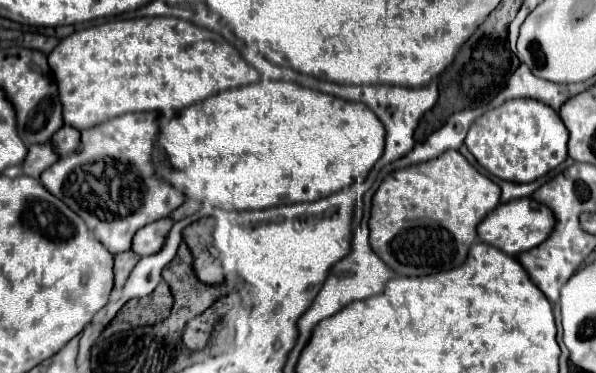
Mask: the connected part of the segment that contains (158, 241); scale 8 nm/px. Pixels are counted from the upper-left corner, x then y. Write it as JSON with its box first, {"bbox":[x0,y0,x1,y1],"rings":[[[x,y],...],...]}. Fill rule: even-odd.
{"bbox":[132,218,172,256],"rings":[[[162,218],[154,224],[148,224],[146,228],[138,230],[134,240],[132,240],[132,250],[134,254],[138,252],[138,256],[150,256],[150,254],[156,254],[162,246],[164,246],[164,240],[168,236],[172,228],[172,220],[170,218]]]}

